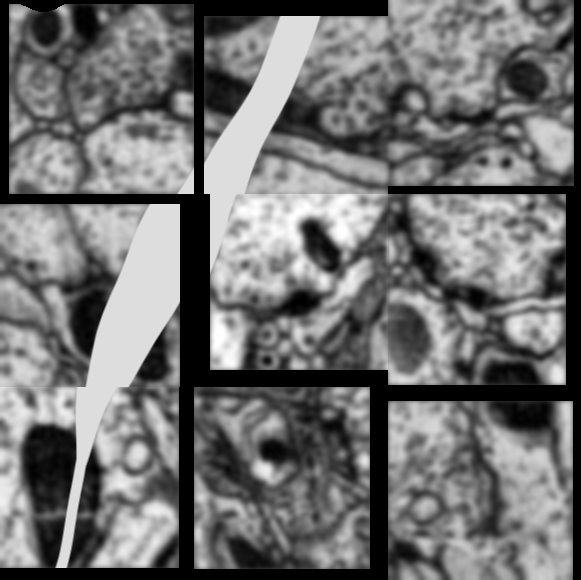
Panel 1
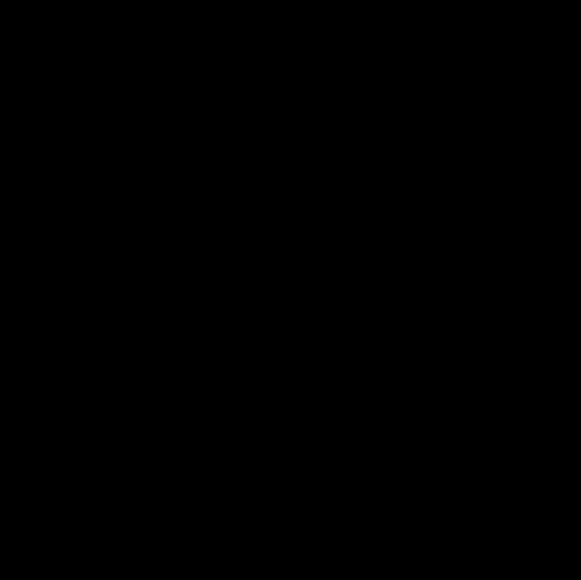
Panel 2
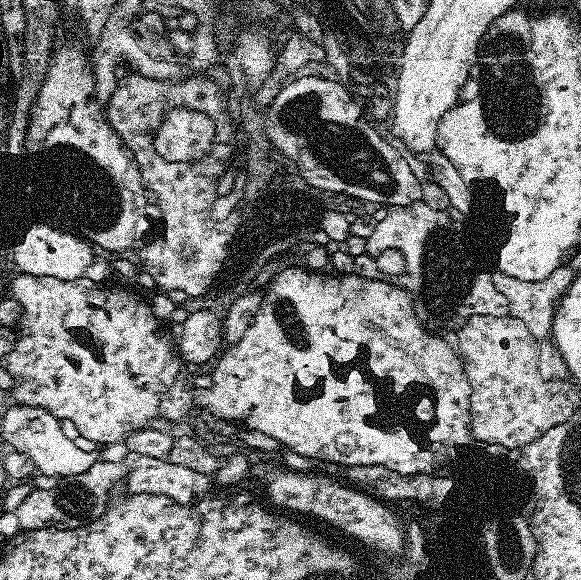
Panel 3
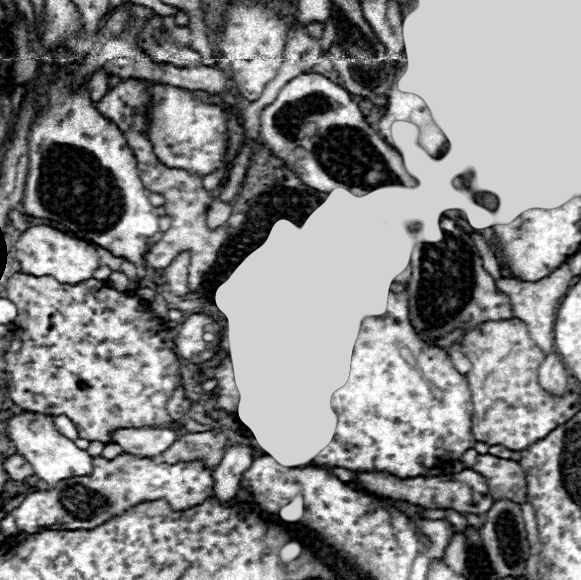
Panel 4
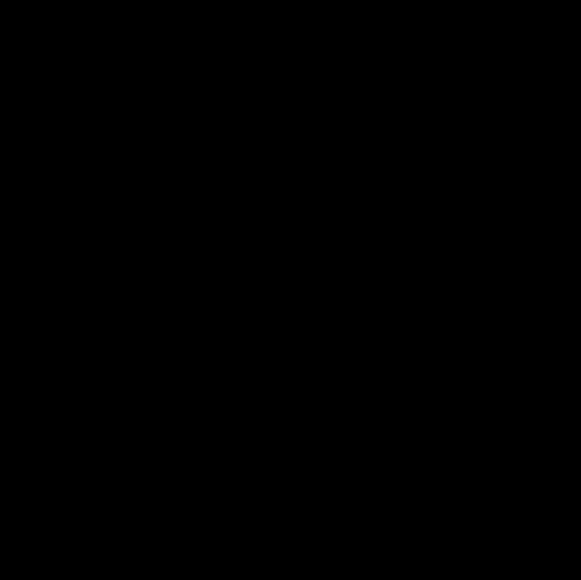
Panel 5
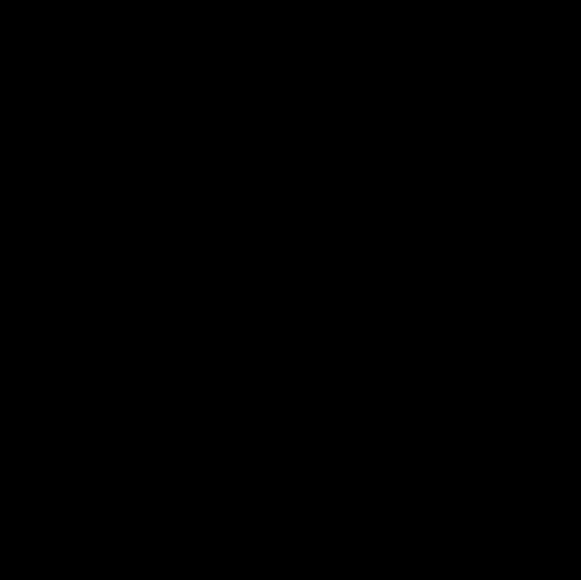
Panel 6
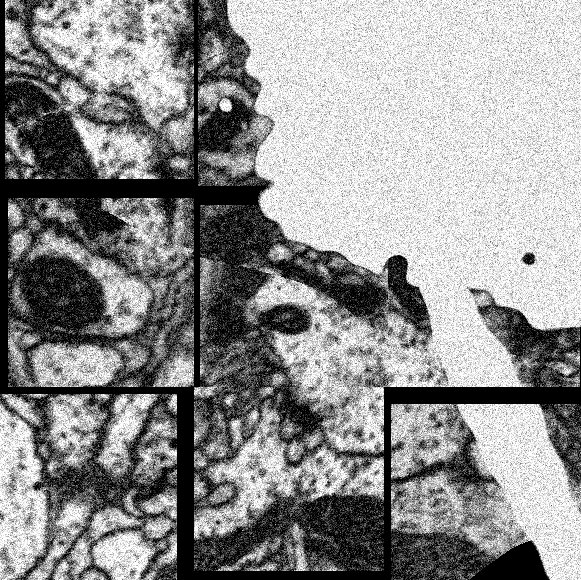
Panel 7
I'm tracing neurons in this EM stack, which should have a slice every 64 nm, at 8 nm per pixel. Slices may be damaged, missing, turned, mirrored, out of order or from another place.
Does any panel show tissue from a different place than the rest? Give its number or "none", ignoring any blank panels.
none

